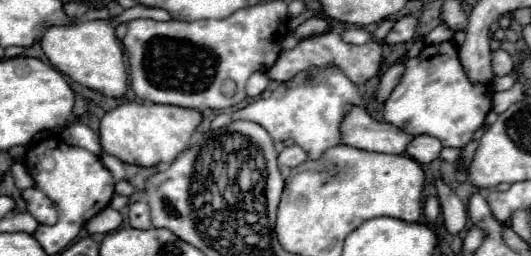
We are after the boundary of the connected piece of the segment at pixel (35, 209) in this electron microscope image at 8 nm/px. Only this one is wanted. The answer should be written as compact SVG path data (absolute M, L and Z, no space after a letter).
M30 187L22 191L22 197L26 199L28 213L40 223L40 225L54 225L58 221L58 211L52 205L52 201L38 189Z

